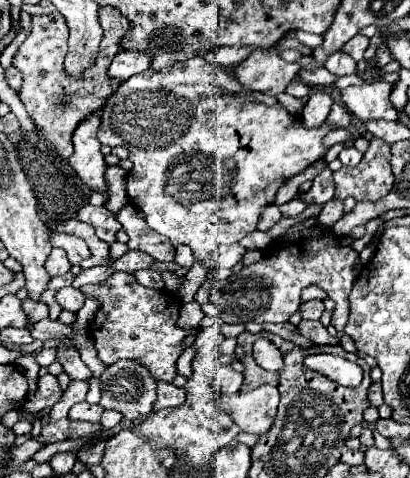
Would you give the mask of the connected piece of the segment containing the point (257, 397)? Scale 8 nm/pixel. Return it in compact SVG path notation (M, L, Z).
M259 386L251 392L225 394L219 406L227 410L231 420L249 434L263 434L271 428L279 404L279 390L275 386Z

